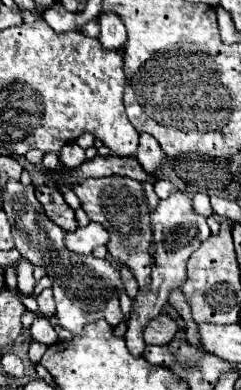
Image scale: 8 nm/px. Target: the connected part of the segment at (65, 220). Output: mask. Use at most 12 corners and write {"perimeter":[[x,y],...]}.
{"perimeter":[[35,187],[45,215],[65,231],[75,231],[73,209],[55,187]]}

